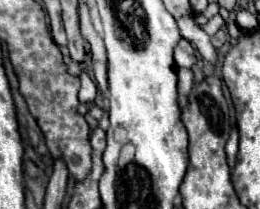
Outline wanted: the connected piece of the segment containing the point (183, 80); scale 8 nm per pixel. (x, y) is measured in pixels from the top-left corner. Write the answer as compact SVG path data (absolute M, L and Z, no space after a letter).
M178 68L178 102L182 108L188 106L188 96L194 86L194 74L188 68Z

